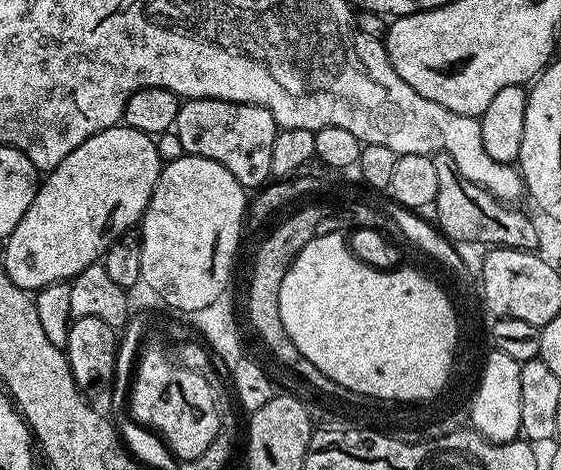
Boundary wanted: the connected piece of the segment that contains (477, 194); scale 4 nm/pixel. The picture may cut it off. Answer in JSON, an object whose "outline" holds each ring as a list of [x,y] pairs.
{"outline":[[[446,152],[436,153],[433,156],[433,161],[435,162],[435,178],[439,181],[439,190],[437,191],[437,199],[435,201],[435,209],[437,208],[435,224],[449,240],[453,242],[466,240],[469,244],[485,244],[484,246],[496,246],[498,248],[533,250],[538,247],[536,245],[537,224],[527,213],[520,212],[520,207],[510,206],[495,199],[483,186],[477,186],[475,182],[463,178],[463,174],[457,169],[457,163],[455,158],[451,158],[451,154]]]}

